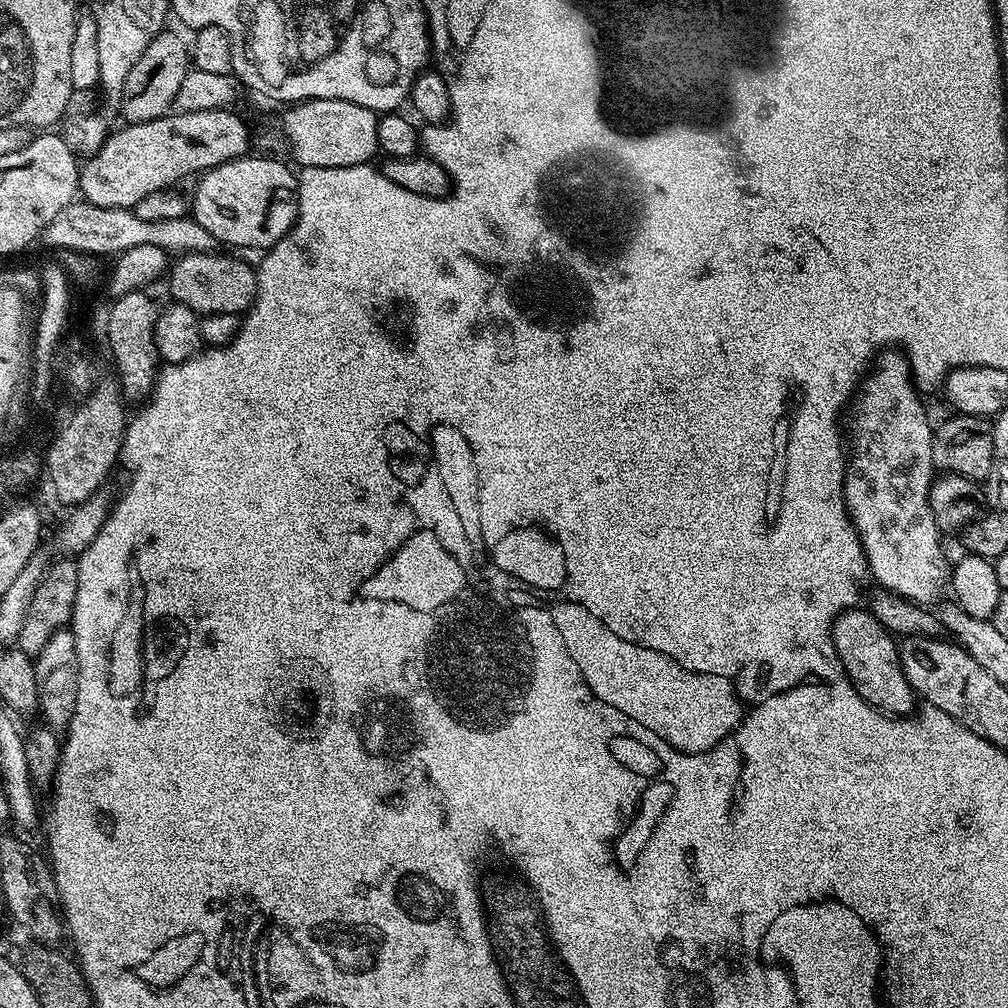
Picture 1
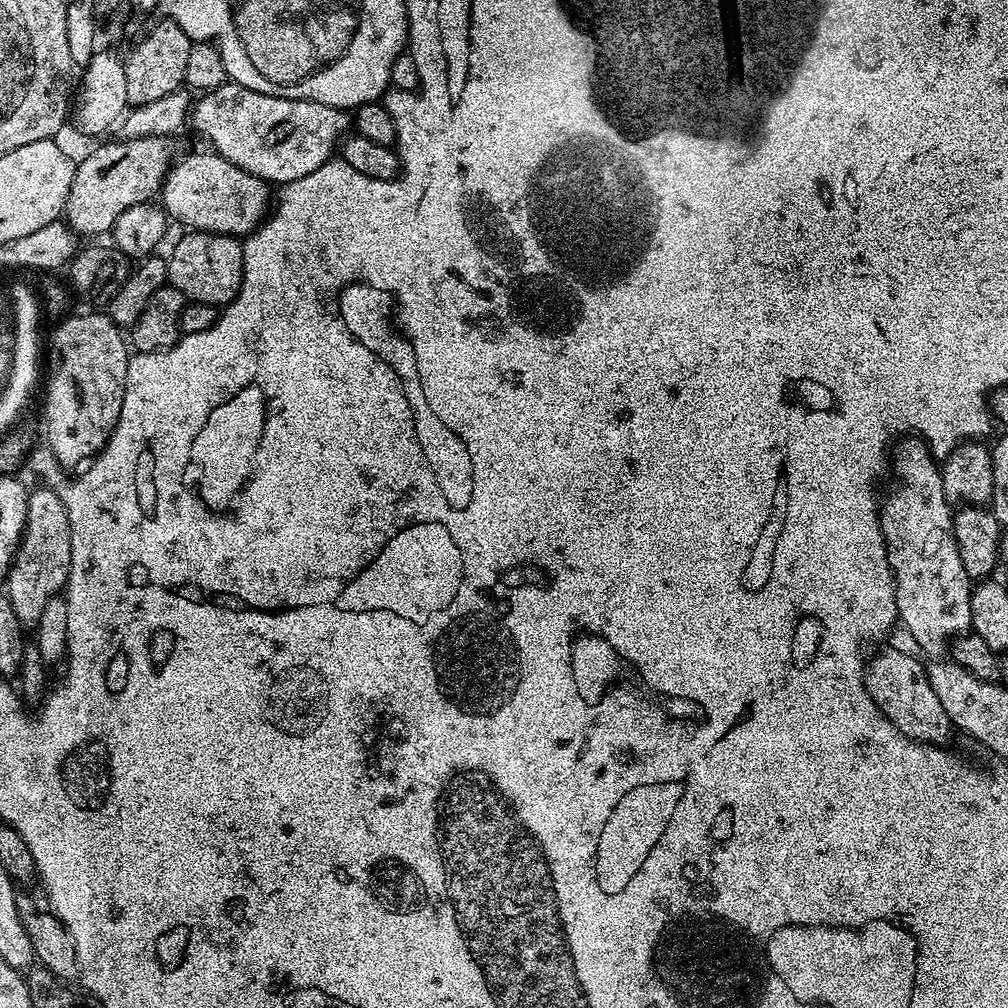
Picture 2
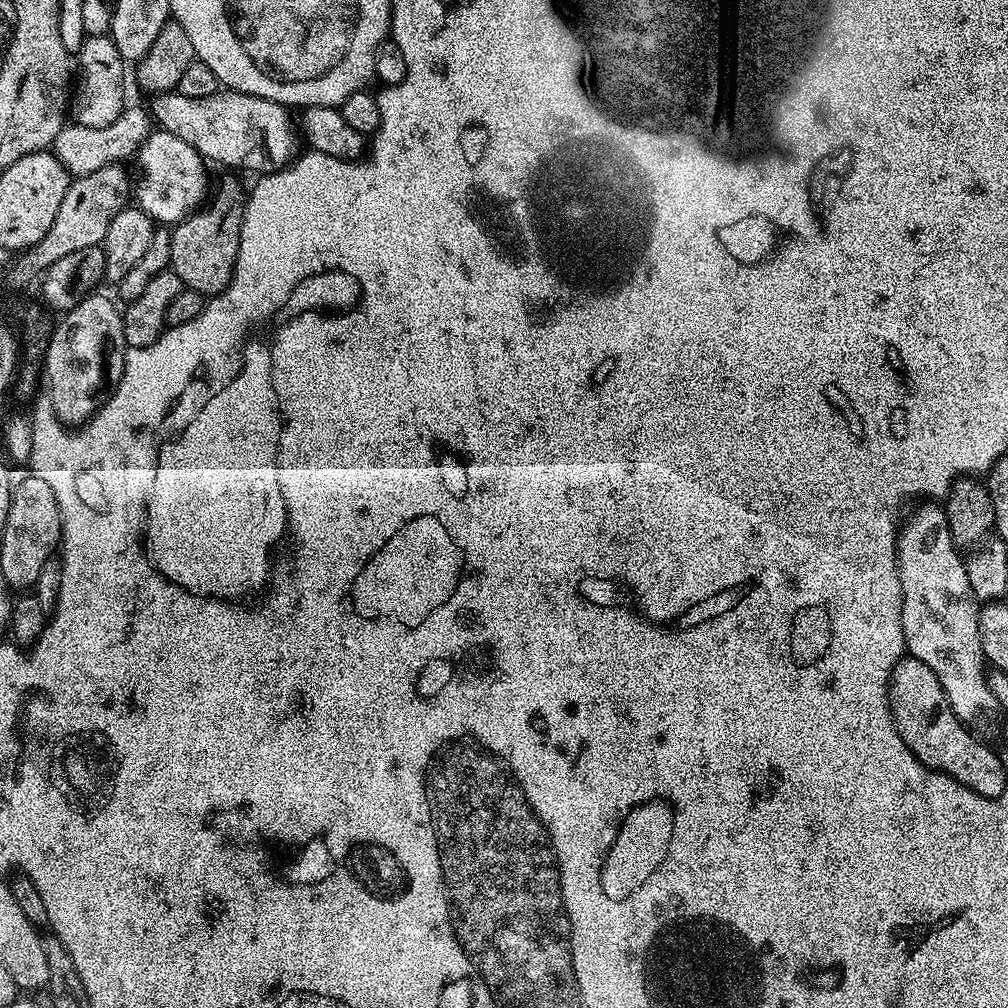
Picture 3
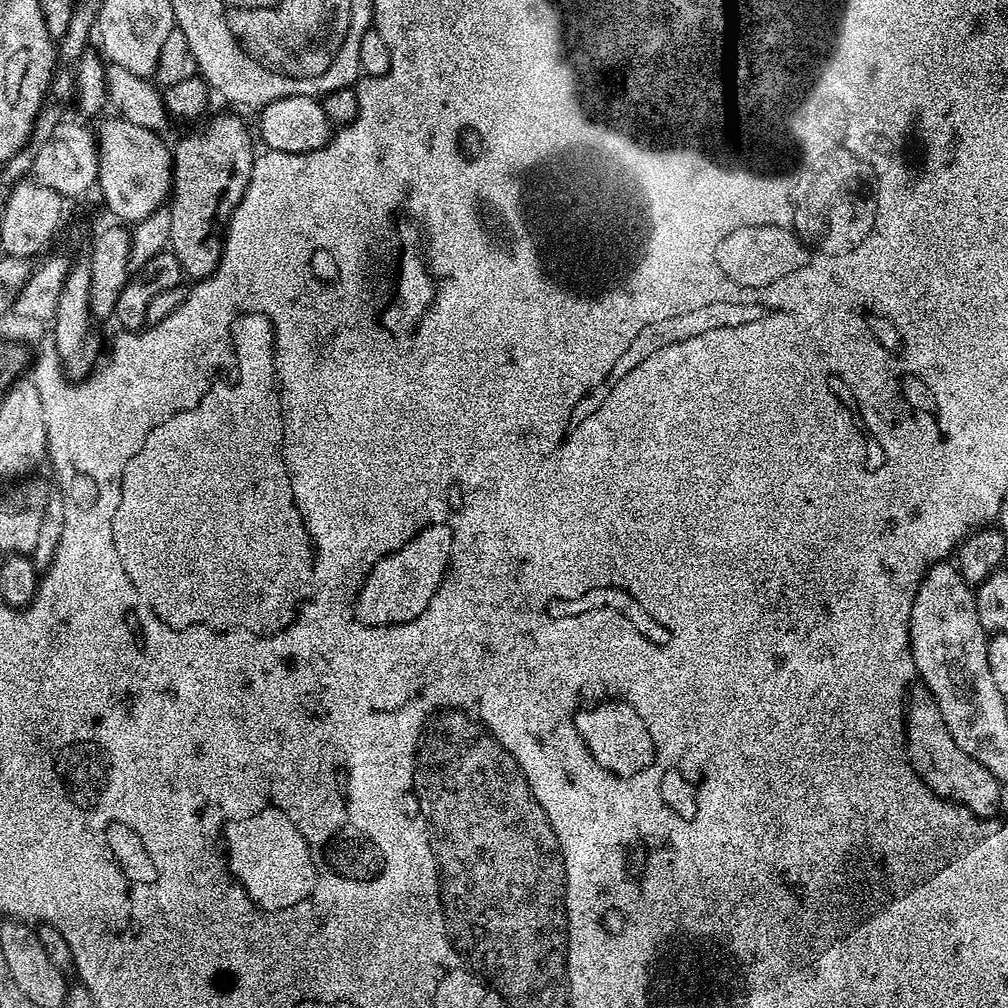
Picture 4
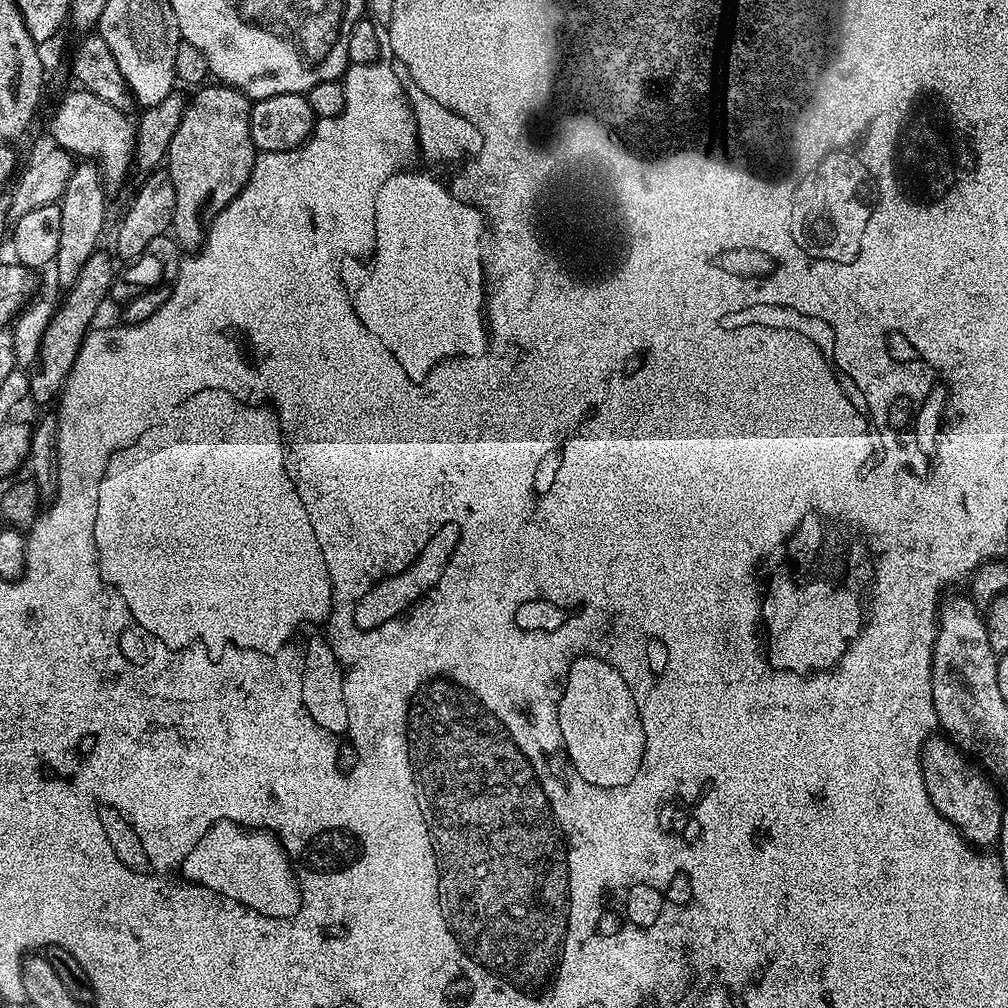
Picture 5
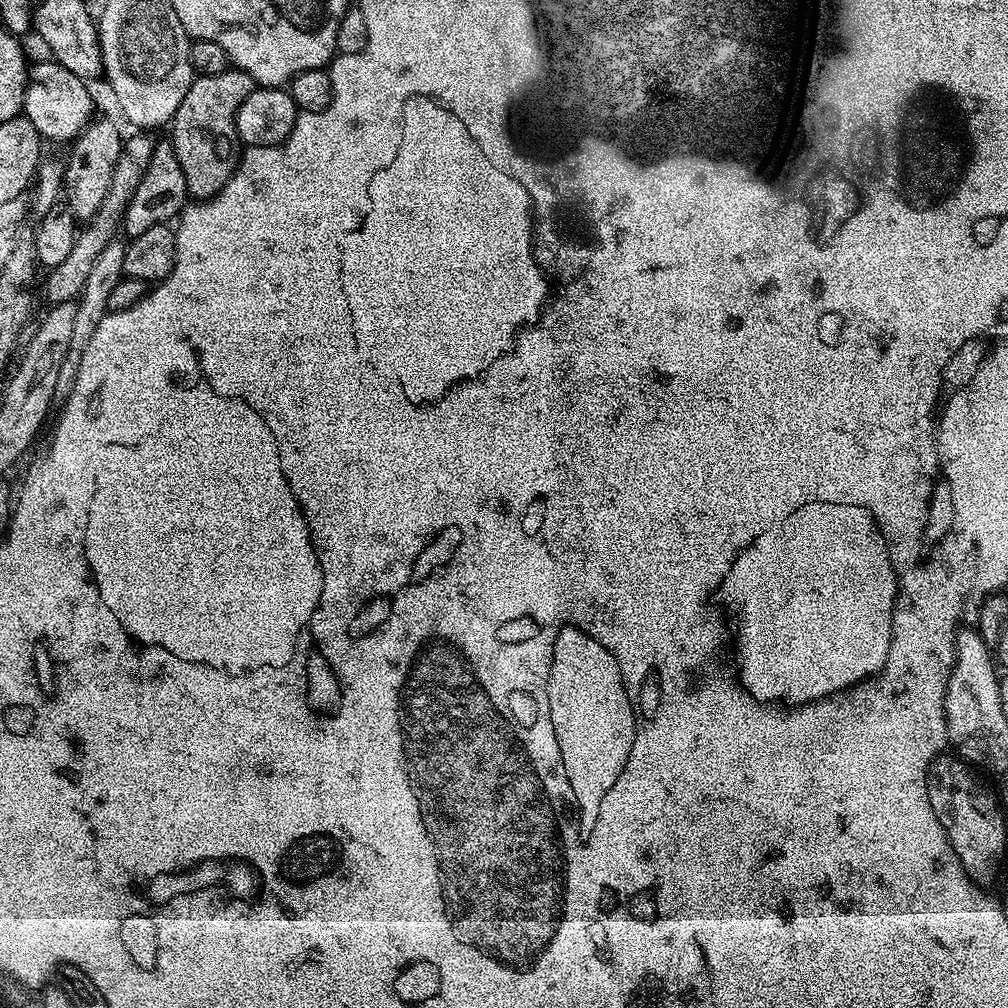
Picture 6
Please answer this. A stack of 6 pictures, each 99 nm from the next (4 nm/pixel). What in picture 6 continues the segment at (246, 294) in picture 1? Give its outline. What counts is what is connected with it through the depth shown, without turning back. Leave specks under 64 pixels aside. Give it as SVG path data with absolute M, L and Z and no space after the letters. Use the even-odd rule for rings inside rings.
M229 66L222 74L197 75L190 90L186 90L182 106L178 106L170 121L170 139L182 165L182 174L186 174L188 194L193 201L217 196L235 174L242 155L240 135L236 133L238 106L242 106L257 87L250 74Z

